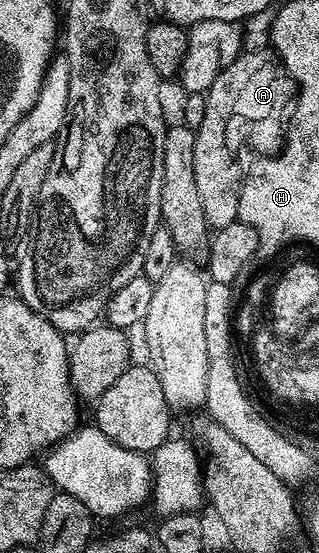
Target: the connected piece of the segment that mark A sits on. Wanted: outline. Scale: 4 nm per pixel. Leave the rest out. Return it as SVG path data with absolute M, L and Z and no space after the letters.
M272 51L241 52L240 56L234 59L234 63L230 63L230 67L226 67L220 72L218 79L214 79L214 83L206 94L206 119L202 119L202 127L196 129L196 142L194 143L194 179L198 182L198 195L202 198L202 211L206 211L206 219L213 230L221 229L230 223L234 223L240 215L240 186L244 180L245 170L243 168L240 169L240 157L232 150L232 141L240 149L253 149L256 155L275 155L279 153L283 149L286 140L285 117L289 112L290 106L293 104L297 92L296 80L289 75L286 67L280 62L280 58Z

